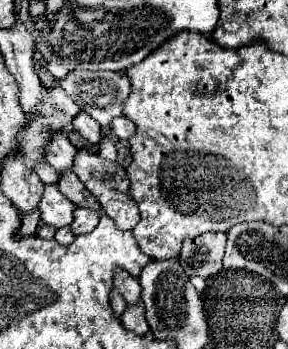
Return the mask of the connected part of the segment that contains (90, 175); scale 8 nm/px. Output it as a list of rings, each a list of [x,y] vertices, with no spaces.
[[[78,150],[76,152],[76,160],[72,164],[72,172],[98,198],[98,202],[102,206],[102,212],[106,216],[110,216],[120,230],[132,230],[138,224],[140,214],[138,214],[138,208],[136,208],[136,202],[128,194],[128,178],[126,178],[126,172],[124,172],[124,168],[118,162],[104,160],[98,154],[90,154],[88,150]]]

